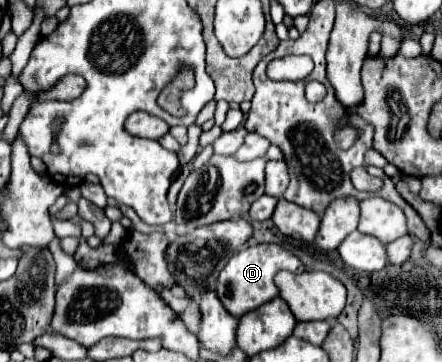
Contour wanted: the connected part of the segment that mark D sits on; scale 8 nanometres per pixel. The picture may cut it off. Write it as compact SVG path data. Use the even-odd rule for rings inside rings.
M274 243L248 247L244 251L238 251L228 261L228 265L220 271L218 285L216 285L216 295L218 295L220 303L224 305L224 309L232 317L240 319L244 313L254 311L262 303L268 303L274 297L278 297L278 287L274 285L274 275L282 269L292 271L292 273L302 273L304 265L296 255L292 255L290 251L286 251L286 249L282 249L280 245L274 245Z

